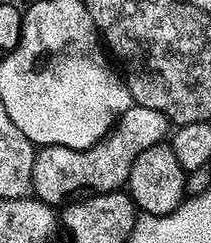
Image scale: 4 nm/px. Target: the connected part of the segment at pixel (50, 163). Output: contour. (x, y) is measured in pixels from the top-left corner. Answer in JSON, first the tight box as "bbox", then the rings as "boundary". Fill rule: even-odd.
{"bbox":[31,104,171,207],"boundary":[[[132,104],[117,124],[91,147],[72,149],[62,145],[42,145],[35,155],[35,167],[31,167],[32,196],[57,207],[78,195],[116,193],[128,182],[135,159],[139,159],[147,147],[162,144],[170,133],[171,123],[163,111]]]}

